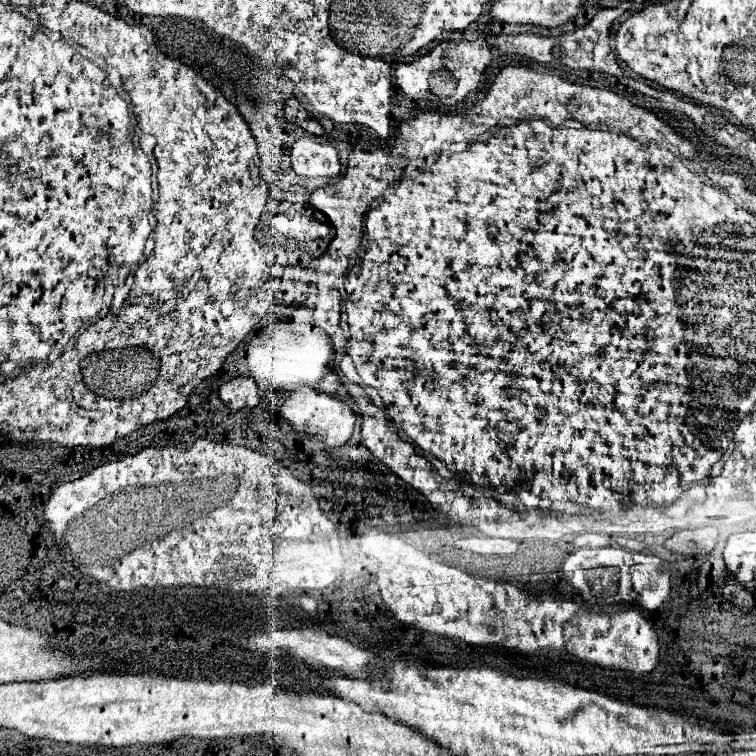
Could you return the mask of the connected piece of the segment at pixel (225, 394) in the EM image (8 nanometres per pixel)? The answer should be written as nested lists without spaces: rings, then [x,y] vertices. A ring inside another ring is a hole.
[[[235,377],[219,387],[219,397],[231,411],[237,411],[243,407],[255,407],[259,403],[259,389],[255,379]]]

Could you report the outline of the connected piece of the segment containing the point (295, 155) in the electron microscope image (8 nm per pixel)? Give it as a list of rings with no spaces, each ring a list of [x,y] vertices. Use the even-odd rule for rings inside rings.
[[[297,139],[291,151],[293,171],[305,177],[337,177],[341,171],[337,149],[313,139]]]

